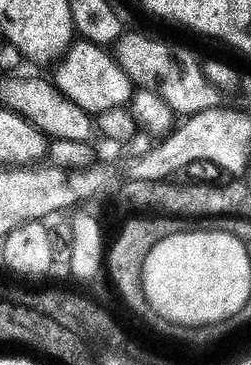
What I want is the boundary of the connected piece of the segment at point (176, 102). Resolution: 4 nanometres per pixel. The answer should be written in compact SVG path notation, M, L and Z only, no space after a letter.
M127 32L114 43L113 57L129 76L132 87L161 96L176 116L188 119L206 110L220 109L221 92L205 76L200 59L195 59L194 52L183 46L170 46L159 38Z

